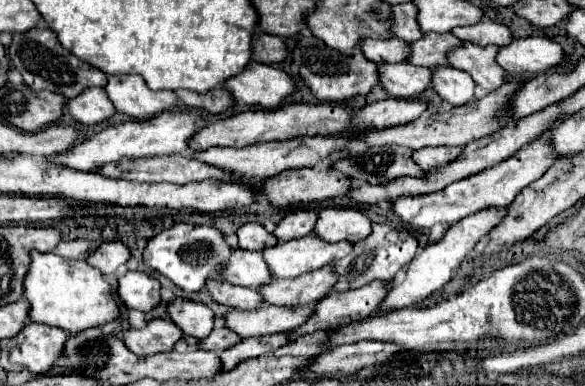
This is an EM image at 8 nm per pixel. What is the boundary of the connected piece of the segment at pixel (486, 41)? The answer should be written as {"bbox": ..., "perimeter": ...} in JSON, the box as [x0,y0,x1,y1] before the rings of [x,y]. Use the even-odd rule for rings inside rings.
{"bbox":[452,19,512,45],"perimeter":[[[484,19],[476,25],[464,25],[464,27],[456,27],[456,31],[452,31],[454,37],[462,39],[462,41],[470,41],[476,45],[502,45],[508,43],[508,39],[512,39],[512,33],[506,25],[494,23],[490,19]]]}

